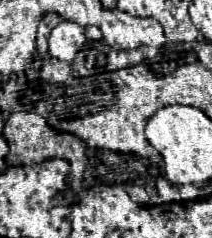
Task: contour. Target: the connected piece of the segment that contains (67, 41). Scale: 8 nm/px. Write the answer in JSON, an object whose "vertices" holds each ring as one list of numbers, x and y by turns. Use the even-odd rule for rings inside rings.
{"vertices":[[61,21,49,37,49,53,55,59,71,59,77,47,85,43,85,31,69,21]]}

